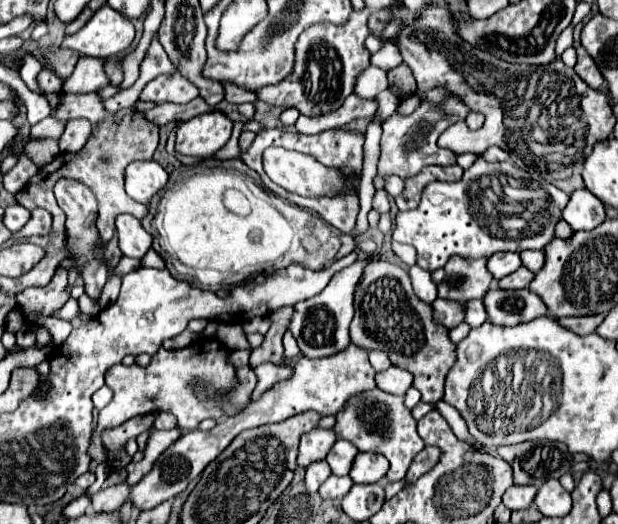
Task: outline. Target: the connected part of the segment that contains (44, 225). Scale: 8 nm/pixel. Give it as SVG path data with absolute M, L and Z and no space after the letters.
M35 208L31 212L29 222L16 233L16 238L30 237L30 236L47 236L51 232L51 214L43 208Z

